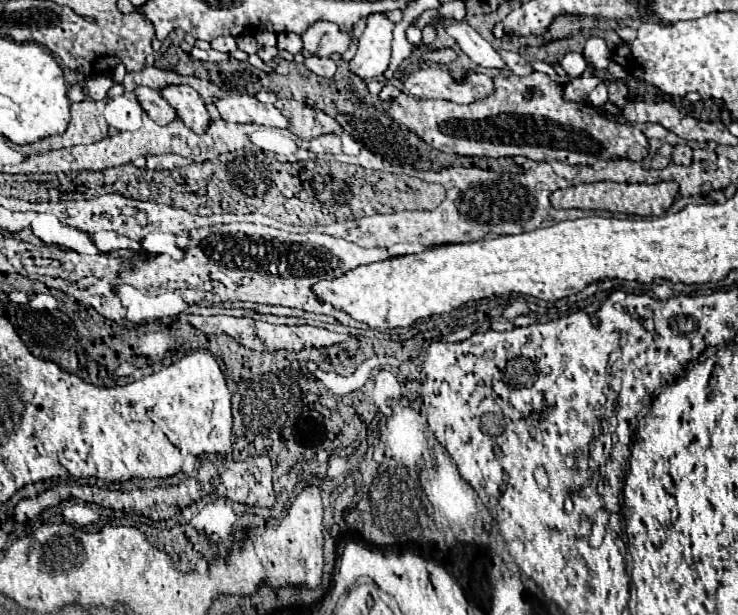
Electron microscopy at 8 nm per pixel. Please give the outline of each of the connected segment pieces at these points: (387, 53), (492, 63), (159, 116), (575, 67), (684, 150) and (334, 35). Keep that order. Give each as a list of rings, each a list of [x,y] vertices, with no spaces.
[[[371,14],[367,18],[365,32],[359,40],[359,50],[349,62],[351,70],[365,78],[373,80],[381,76],[391,60],[391,42],[393,42],[395,24],[385,14]]]
[[[453,20],[447,24],[445,30],[475,64],[479,64],[483,68],[499,68],[499,70],[505,68],[505,62],[495,52],[495,48],[487,40],[483,40],[481,34],[475,28],[471,28],[469,24]]]
[[[137,86],[135,88],[135,96],[139,100],[139,104],[143,106],[143,110],[157,122],[157,124],[169,124],[171,120],[177,118],[175,110],[161,98],[161,94],[153,88],[147,86]]]
[[[567,52],[559,64],[561,64],[571,76],[575,76],[575,78],[581,76],[581,74],[585,72],[585,68],[587,68],[587,62],[585,62],[585,58],[583,58],[581,52]]]
[[[687,144],[673,146],[673,162],[675,162],[675,164],[689,166],[689,164],[691,164],[691,156],[693,156],[693,150],[691,150]]]
[[[315,22],[301,38],[305,50],[315,56],[331,56],[335,52],[343,54],[351,44],[351,34],[341,32],[333,22]]]

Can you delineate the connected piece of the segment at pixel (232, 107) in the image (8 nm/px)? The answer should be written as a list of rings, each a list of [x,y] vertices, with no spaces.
[[[229,92],[225,96],[219,96],[215,100],[215,106],[221,118],[227,122],[253,122],[277,128],[289,126],[287,118],[273,104],[261,104],[255,96],[249,94]]]

